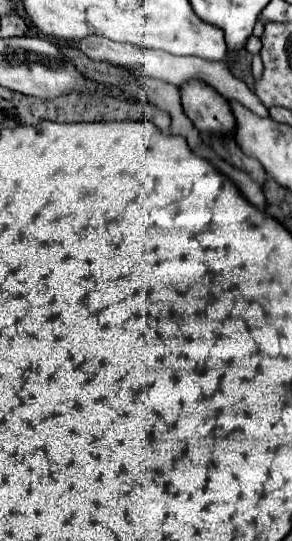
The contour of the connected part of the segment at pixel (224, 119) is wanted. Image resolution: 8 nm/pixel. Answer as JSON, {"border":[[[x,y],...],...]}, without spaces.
{"border":[[[191,80],[181,86],[183,110],[201,134],[235,136],[235,116],[231,106],[211,86]]]}

